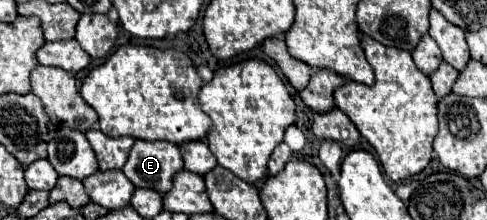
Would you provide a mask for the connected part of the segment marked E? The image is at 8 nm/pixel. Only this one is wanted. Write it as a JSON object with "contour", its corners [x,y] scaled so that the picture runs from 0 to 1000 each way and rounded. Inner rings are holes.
{"contour":[[[283,632],[251,777],[279,850],[341,877],[353,850],[353,795],[374,759],[378,741],[361,650],[292,650]]]}

